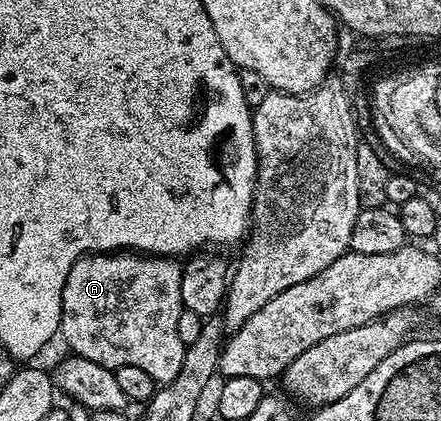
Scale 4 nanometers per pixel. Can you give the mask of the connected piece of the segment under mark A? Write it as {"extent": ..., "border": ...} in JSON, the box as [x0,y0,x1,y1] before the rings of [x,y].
{"extent":[59,251,187,383],"border":[[[134,251],[93,253],[78,257],[69,271],[63,288],[63,314],[59,320],[59,333],[76,357],[93,359],[106,369],[141,367],[156,383],[177,379],[187,349],[177,336],[177,319],[183,314],[181,303],[181,275],[183,266],[175,259],[160,259],[140,255]]]}

